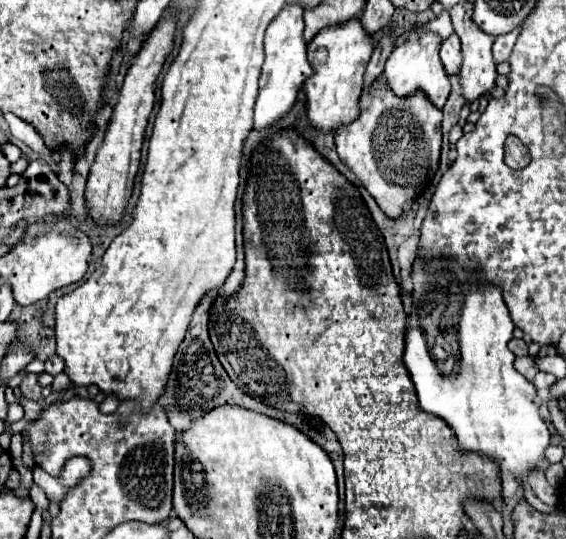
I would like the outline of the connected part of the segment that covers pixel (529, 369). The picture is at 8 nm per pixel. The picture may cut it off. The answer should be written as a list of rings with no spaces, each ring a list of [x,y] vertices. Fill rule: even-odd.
[[[517,357],[515,359],[515,369],[525,377],[525,379],[529,379],[529,381],[533,381],[535,379],[535,375],[537,375],[537,367],[535,367],[535,359],[533,357]]]

